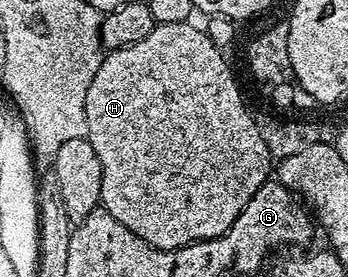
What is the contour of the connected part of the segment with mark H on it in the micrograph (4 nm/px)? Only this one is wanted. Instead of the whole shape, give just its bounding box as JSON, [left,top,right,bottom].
[86,21,274,251]

